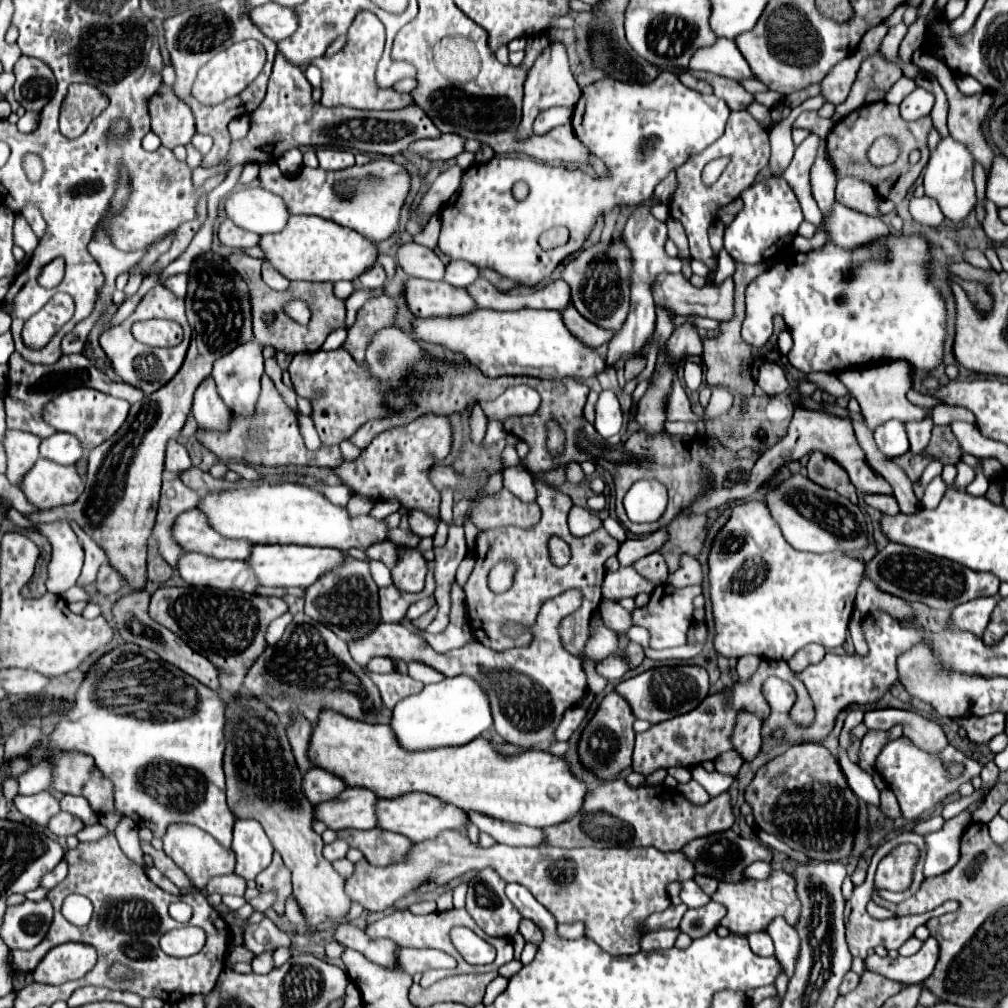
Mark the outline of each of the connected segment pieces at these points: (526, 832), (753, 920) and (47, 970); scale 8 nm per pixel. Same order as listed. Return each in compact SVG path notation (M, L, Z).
M468 815L468 817L482 833L492 835L498 843L526 845L526 847L536 847L546 843L546 833L542 829L520 827L514 823L500 823L498 819L488 819L486 815Z
M772 871L772 875L766 881L756 881L756 879L748 879L748 883L720 883L718 891L712 895L714 901L726 905L728 913L722 919L720 925L724 925L728 931L736 933L736 935L748 935L754 931L764 931L768 927L768 923L772 921L772 917L784 917L788 923L796 923L796 915L800 901L796 899L796 891L794 891L794 883L792 883L792 875L788 875L786 871Z
M64 943L48 951L34 971L36 983L62 985L84 977L96 965L96 949L84 943Z

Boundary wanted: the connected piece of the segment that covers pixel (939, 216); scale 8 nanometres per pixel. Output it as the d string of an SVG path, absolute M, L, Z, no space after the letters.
M924 195L924 197L912 197L910 199L910 213L916 221L924 223L924 225L940 225L944 219L944 213L940 211L940 205L936 203L936 199Z

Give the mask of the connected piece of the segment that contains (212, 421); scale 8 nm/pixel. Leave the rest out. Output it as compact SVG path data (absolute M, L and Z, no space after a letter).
M208 377L194 395L192 415L198 421L198 427L204 431L218 431L226 433L232 421L232 415L228 407L224 407L224 401L216 393L216 385L212 383L212 377Z

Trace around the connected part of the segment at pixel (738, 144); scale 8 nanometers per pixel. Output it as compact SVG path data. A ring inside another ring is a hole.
M738 111L738 113L730 113L730 119L726 123L726 131L718 141L714 141L702 153L692 155L686 163L682 163L676 169L676 177L678 177L678 185L676 185L676 191L674 191L676 203L674 203L674 197L672 197L670 217L678 219L684 225L684 231L686 231L688 241L690 241L692 259L702 261L708 267L710 275L712 275L712 271L716 271L716 259L714 259L714 251L712 251L710 241L708 241L708 229L716 221L718 209L726 207L736 197L740 197L740 193L748 185L754 183L758 171L768 165L768 159L770 159L768 133L762 129L762 125L758 121L754 121L754 117L748 111ZM718 157L728 157L730 163L726 165L726 169L722 171L722 175L716 183L706 185L702 181L702 169L704 169L706 163L710 163L712 159L718 159Z

